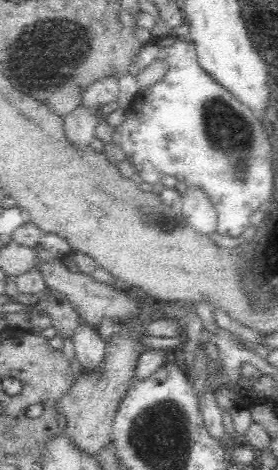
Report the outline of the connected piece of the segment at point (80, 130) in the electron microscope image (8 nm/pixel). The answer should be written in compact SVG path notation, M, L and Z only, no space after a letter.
M81 101L64 117L64 128L66 128L68 141L74 144L76 148L85 146L95 137L96 127L100 123L106 123L112 128L118 127L125 120L128 113L129 111L120 108L104 113L102 106L84 104Z

